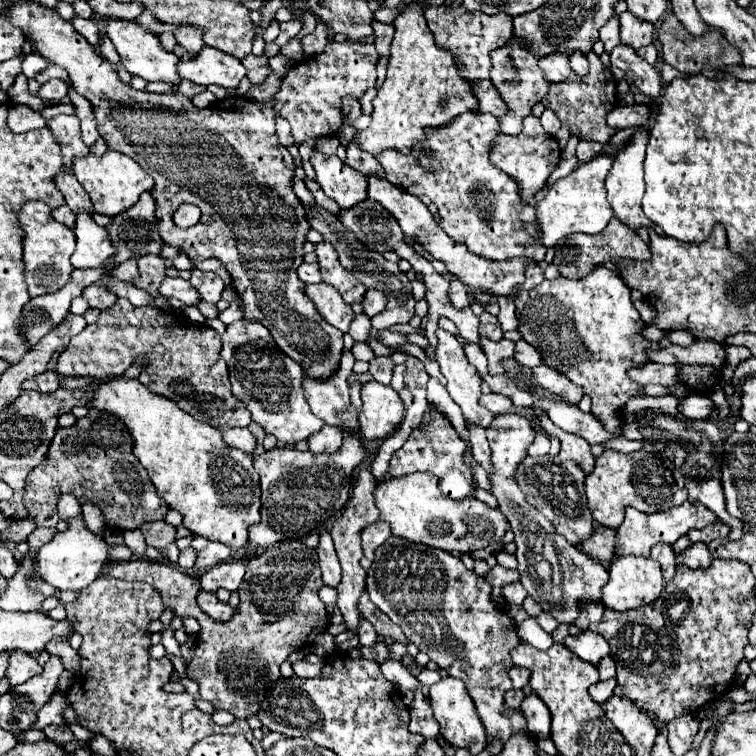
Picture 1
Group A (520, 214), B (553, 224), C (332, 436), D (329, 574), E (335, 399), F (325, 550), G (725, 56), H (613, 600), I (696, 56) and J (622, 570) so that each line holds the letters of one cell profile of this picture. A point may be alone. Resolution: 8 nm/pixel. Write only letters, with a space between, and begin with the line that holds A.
A
B
C
D F
E
G I
H J

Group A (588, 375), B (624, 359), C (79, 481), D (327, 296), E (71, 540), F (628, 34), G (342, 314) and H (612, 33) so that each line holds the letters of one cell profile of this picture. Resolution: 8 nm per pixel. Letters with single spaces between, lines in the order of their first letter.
A B
C
D G
E
F
H

